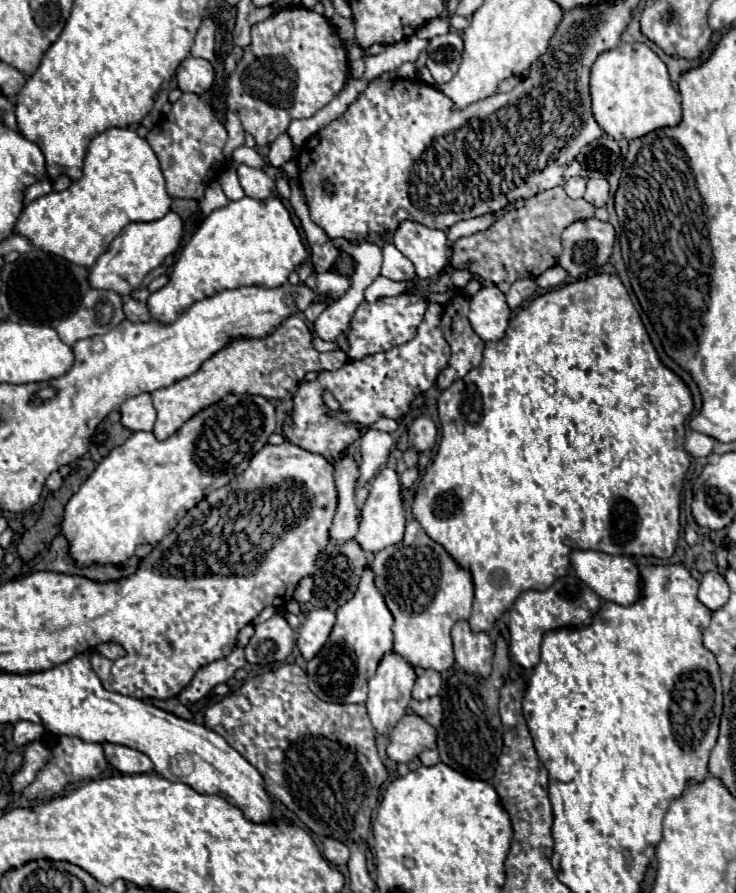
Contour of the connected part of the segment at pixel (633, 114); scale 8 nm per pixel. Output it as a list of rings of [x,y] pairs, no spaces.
[[[619,44],[603,52],[591,68],[591,98],[597,124],[617,142],[641,138],[657,128],[681,122],[681,96],[669,80],[667,66],[647,44]]]

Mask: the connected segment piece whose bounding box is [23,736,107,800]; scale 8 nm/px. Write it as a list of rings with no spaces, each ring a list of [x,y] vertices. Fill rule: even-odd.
[[[59,736],[57,740],[53,740],[51,752],[53,752],[53,760],[49,760],[39,770],[35,782],[29,784],[23,790],[23,794],[27,798],[45,798],[47,800],[47,798],[55,796],[55,794],[59,794],[65,788],[65,784],[77,782],[77,780],[85,780],[85,778],[97,778],[107,768],[103,746],[101,744],[83,742],[81,738],[75,738],[75,736]]]

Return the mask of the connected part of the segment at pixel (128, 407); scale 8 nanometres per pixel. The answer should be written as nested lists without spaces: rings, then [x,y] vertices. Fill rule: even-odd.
[[[139,394],[121,404],[121,424],[131,432],[151,432],[155,424],[155,408],[151,404],[151,396]]]

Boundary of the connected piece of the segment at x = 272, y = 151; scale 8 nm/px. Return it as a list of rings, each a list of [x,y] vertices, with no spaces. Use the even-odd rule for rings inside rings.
[[[281,134],[271,146],[269,146],[269,164],[275,168],[281,168],[285,162],[289,162],[293,156],[293,144],[287,134]]]

